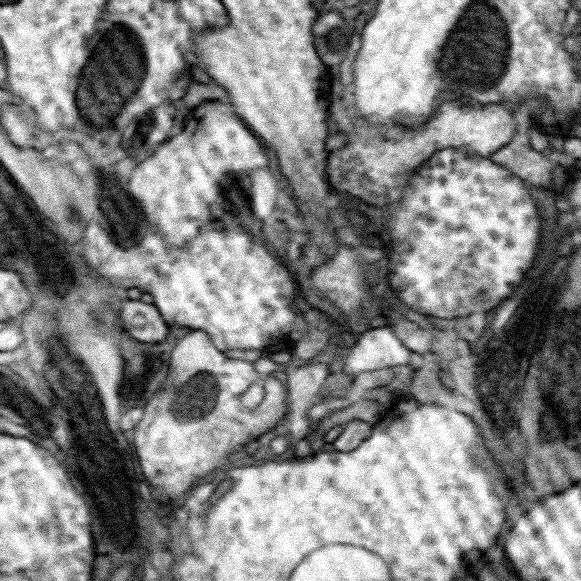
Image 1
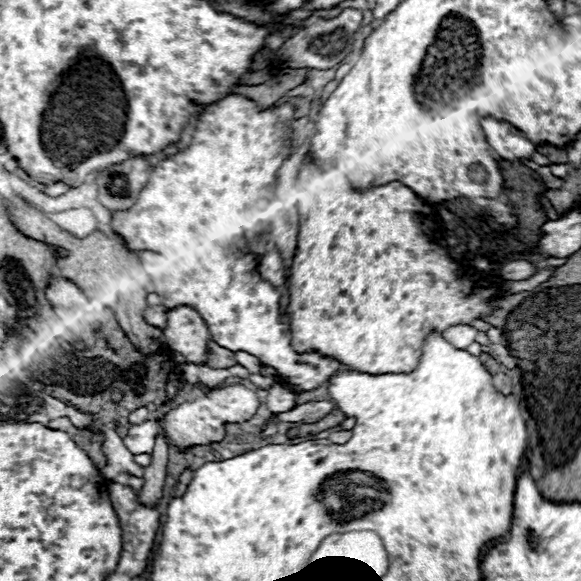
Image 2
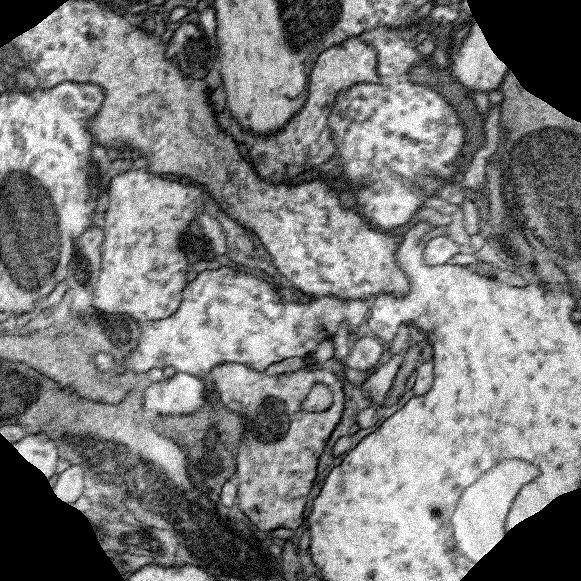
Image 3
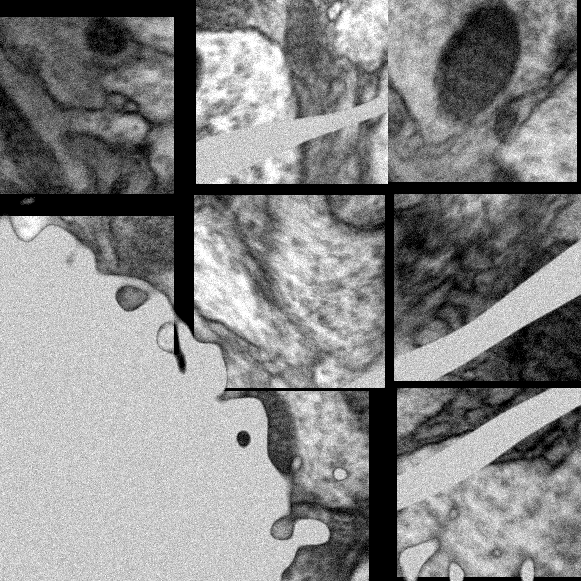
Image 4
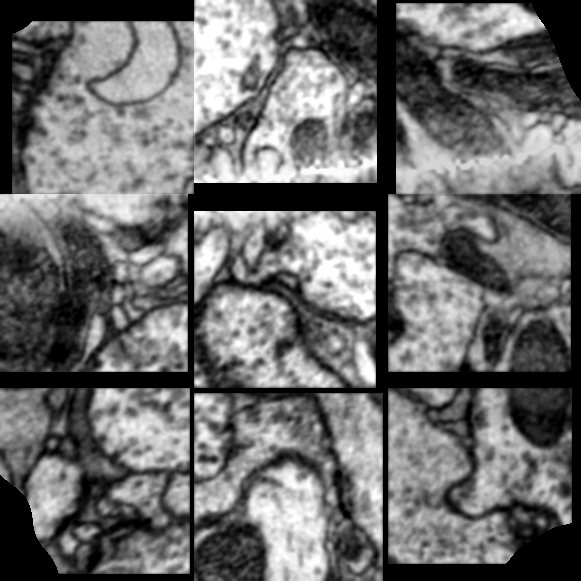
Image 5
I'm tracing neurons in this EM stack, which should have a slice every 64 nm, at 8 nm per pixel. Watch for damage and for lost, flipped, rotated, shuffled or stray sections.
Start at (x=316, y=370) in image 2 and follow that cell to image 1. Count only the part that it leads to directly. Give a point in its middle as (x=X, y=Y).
(x=225, y=282)

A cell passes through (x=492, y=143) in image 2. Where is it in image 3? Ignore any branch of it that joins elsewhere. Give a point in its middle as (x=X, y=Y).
(x=396, y=57)

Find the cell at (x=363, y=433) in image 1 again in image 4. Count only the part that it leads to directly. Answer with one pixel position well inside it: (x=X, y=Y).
(x=556, y=455)

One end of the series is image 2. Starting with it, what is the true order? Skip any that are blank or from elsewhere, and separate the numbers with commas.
2, 4, 3, 5, 1

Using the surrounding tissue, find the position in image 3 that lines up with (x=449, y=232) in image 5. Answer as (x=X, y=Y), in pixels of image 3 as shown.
(x=130, y=346)

